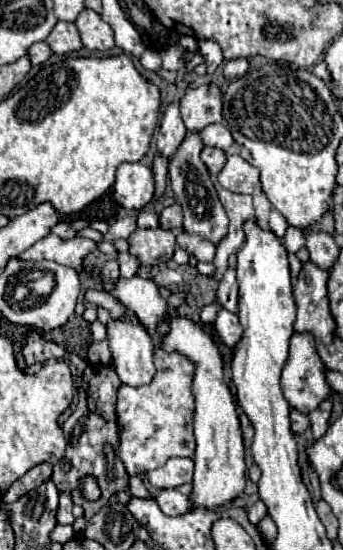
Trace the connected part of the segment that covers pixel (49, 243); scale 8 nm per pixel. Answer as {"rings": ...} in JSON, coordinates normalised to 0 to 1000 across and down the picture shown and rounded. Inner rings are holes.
{"rings":[[[160,425],[131,429],[125,436],[114,436],[108,444],[96,444],[90,451],[79,451],[73,458],[61,458],[50,469],[55,473],[155,473],[207,487],[236,487],[242,469],[283,451],[271,436],[254,433],[207,433],[207,436],[184,436]]]}

